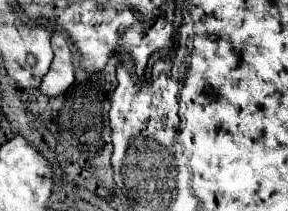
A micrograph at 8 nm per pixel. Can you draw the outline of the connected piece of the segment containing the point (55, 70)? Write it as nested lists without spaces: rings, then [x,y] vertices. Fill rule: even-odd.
[[[55,32],[51,38],[51,48],[53,48],[53,62],[49,72],[43,76],[43,82],[39,86],[39,92],[47,98],[55,98],[63,94],[73,82],[73,58],[71,50],[67,44],[67,38],[61,32]]]

